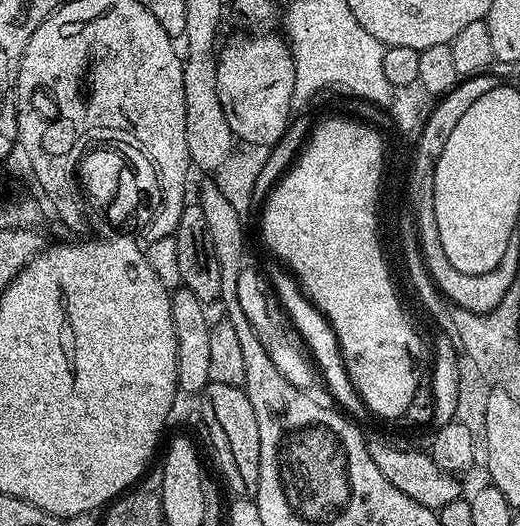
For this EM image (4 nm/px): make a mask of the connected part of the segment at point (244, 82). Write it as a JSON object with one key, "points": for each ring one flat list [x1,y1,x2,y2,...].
{"points":[[282,34,279,35,235,39,223,52,218,52,217,94,224,106,229,129,240,144,270,149,285,133,292,118,291,107,295,98,293,57,288,40]]}

